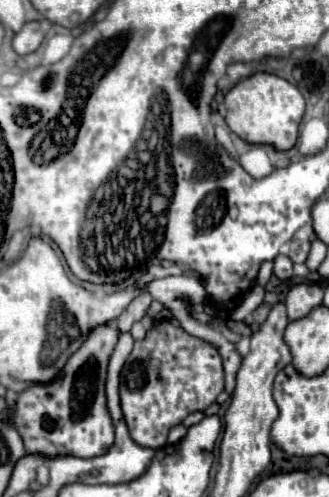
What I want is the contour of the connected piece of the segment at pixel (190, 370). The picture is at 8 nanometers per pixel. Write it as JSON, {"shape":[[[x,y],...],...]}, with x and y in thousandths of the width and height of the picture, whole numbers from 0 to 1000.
{"shape":[[[486,644],[450,664],[438,684],[407,688],[407,704],[377,732],[371,769],[365,769],[365,801],[371,801],[371,829],[389,853],[401,881],[444,901],[492,901],[505,897],[511,869],[523,857],[547,853],[584,829],[620,829],[638,813],[650,813],[657,797],[681,785],[681,744],[675,720],[663,704],[620,688],[614,680],[584,680],[535,644]]]}

